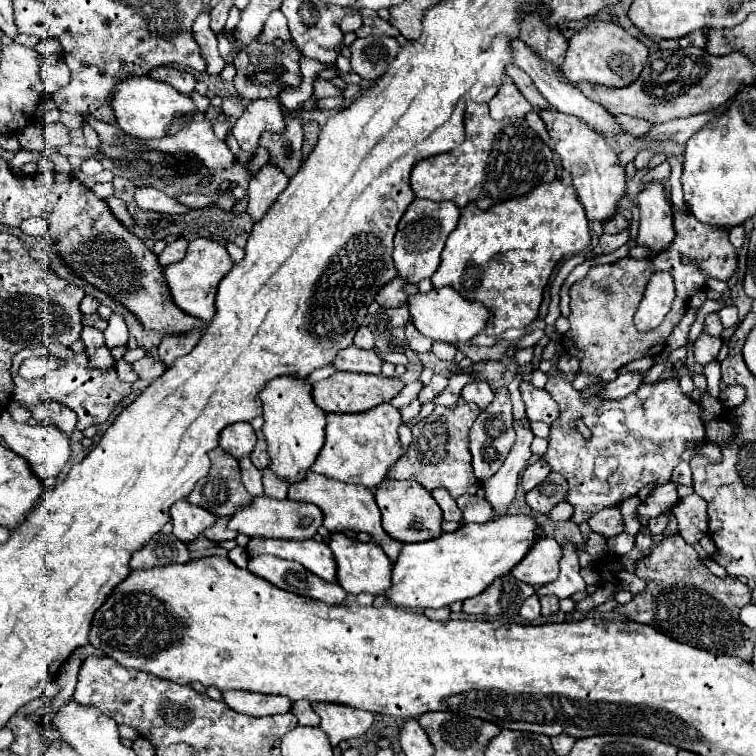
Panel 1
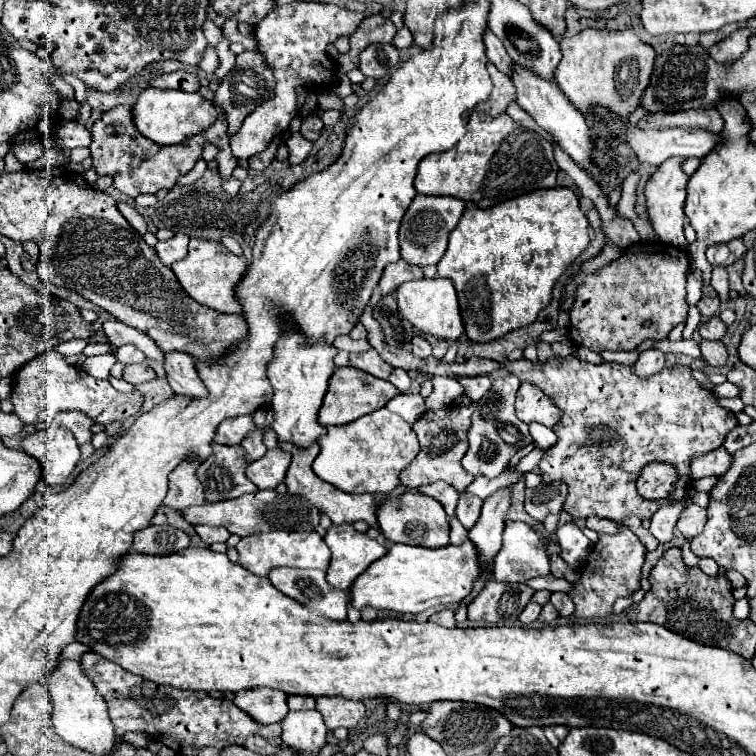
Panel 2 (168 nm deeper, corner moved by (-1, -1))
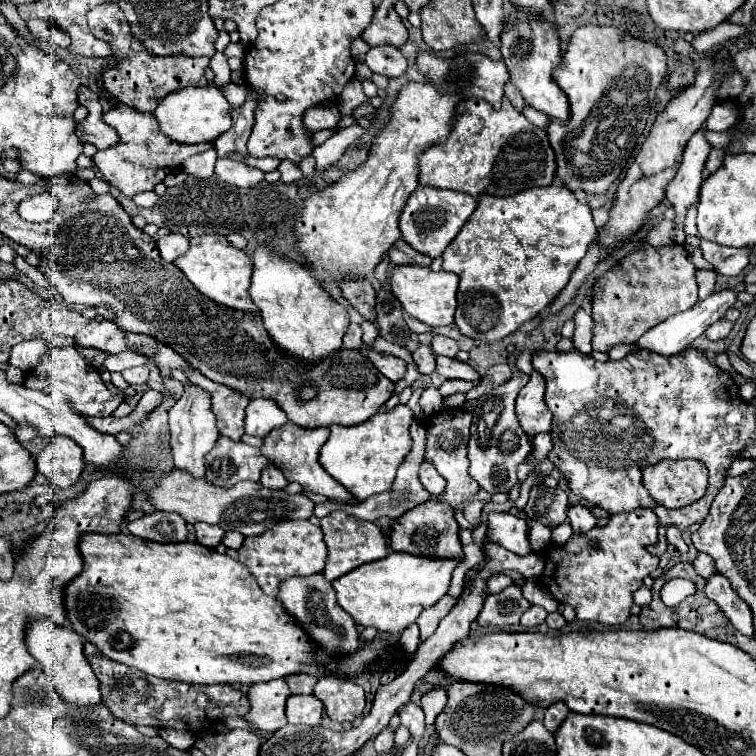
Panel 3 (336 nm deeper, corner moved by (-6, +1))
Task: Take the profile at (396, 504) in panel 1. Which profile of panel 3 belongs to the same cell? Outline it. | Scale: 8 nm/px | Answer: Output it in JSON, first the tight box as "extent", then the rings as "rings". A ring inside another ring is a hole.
{"extent":[391,500,463,560],"rings":[[[429,500],[405,512],[395,520],[391,532],[391,548],[395,552],[407,552],[423,558],[445,558],[445,560],[463,560],[463,546],[459,540],[459,526],[453,518],[453,508],[449,504]]]}

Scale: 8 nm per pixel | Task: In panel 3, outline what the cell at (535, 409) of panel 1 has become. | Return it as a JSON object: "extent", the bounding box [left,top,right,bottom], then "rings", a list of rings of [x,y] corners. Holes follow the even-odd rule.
{"extent":[515,370,551,436],"rings":[[[533,370],[529,382],[519,390],[515,402],[519,424],[529,436],[551,432],[551,412],[543,404],[543,392],[545,392],[545,380],[543,376],[539,376],[539,372]]]}

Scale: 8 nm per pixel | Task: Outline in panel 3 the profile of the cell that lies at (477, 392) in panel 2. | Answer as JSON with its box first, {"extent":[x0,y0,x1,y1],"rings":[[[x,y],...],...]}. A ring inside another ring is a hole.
{"extent":[435,356,479,382],"rings":[[[435,356],[437,366],[435,372],[441,374],[443,378],[463,378],[463,380],[471,380],[477,382],[479,374],[465,362],[459,362],[455,358],[447,358],[447,356]]]}

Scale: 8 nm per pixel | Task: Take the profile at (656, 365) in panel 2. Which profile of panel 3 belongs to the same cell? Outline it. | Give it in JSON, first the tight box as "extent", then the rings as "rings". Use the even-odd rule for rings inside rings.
{"extent":[635,290,737,356],"rings":[[[721,290],[721,292],[713,292],[709,298],[705,300],[699,300],[693,308],[681,312],[681,314],[675,314],[671,318],[667,318],[665,322],[653,326],[649,332],[645,332],[635,344],[639,348],[647,348],[651,352],[657,352],[657,354],[663,354],[663,356],[673,356],[673,354],[679,354],[683,352],[695,338],[699,338],[705,328],[717,320],[721,320],[725,316],[725,312],[737,302],[737,292],[735,290]]]}

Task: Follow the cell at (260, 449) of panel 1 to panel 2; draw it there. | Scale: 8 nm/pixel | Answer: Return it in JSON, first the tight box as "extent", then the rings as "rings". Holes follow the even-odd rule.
{"extent":[246,448,290,488],"rings":[[[282,448],[268,450],[260,460],[252,462],[246,468],[246,476],[258,486],[258,488],[274,488],[286,478],[286,470],[290,464],[290,452]]]}

